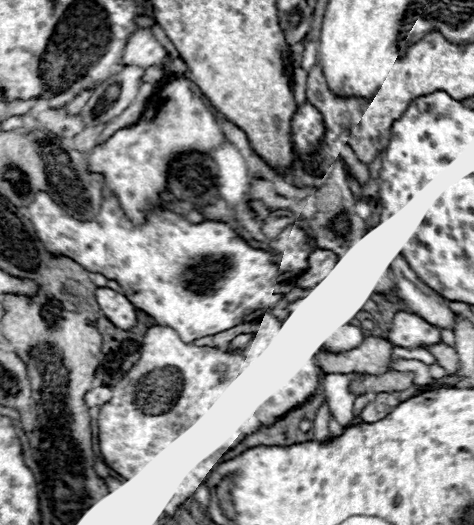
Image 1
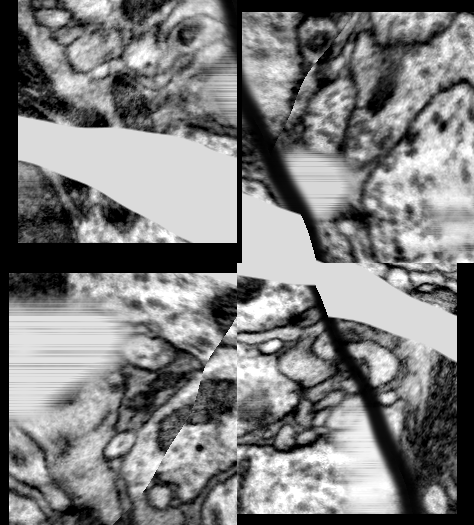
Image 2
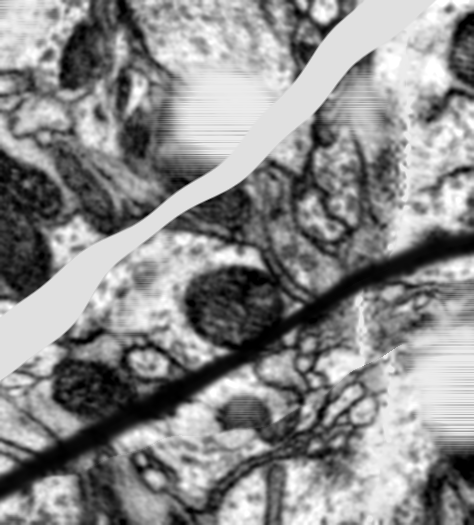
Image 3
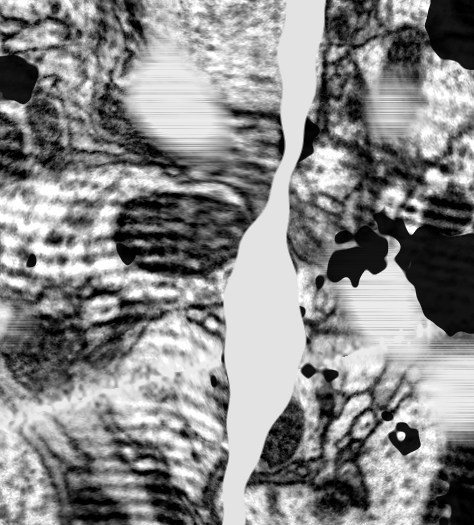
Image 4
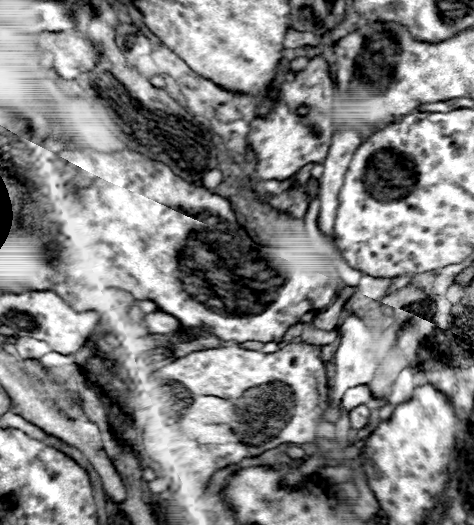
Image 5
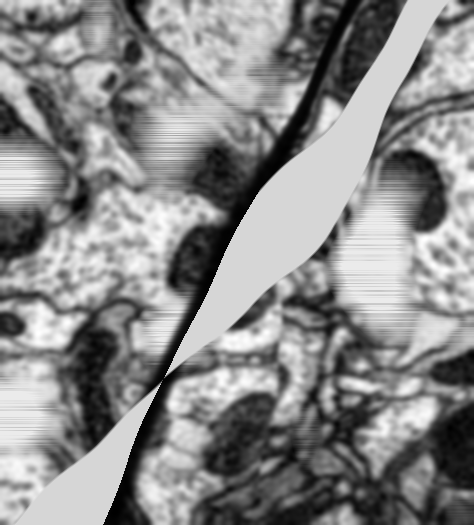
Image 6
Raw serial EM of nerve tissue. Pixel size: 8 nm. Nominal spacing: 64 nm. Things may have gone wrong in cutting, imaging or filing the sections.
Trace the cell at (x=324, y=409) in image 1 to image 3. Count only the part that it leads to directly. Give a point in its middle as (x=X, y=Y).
(x=316, y=445)

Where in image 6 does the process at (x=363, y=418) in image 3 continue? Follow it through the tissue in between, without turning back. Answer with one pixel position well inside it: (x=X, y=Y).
(x=349, y=400)

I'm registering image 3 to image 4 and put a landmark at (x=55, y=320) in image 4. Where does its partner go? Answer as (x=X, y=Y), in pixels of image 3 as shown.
(x=111, y=363)

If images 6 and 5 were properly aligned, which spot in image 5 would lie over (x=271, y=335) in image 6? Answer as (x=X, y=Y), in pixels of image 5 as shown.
(x=287, y=318)

